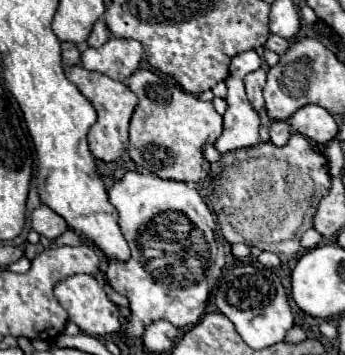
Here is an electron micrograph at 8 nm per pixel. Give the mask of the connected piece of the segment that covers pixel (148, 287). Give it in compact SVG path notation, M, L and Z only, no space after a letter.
M128 171L110 191L108 197L120 215L120 229L130 245L132 257L128 263L118 263L108 259L108 283L114 291L128 297L132 317L126 323L126 333L130 339L138 339L144 327L152 321L166 319L174 327L196 325L204 313L208 295L216 279L220 277L224 265L224 249L216 241L214 217L208 205L202 201L196 189L190 189L186 183L160 179L152 173Z

